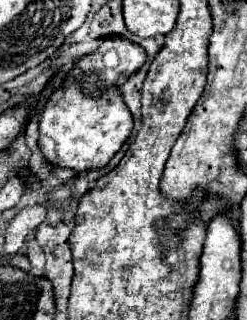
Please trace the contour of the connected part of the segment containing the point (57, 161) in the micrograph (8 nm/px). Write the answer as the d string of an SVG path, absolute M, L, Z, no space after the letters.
M123 37L105 39L99 49L79 59L63 87L49 97L39 119L39 149L53 167L69 167L81 173L103 169L113 159L133 129L131 113L115 91L117 79L139 71L145 59L145 49Z

